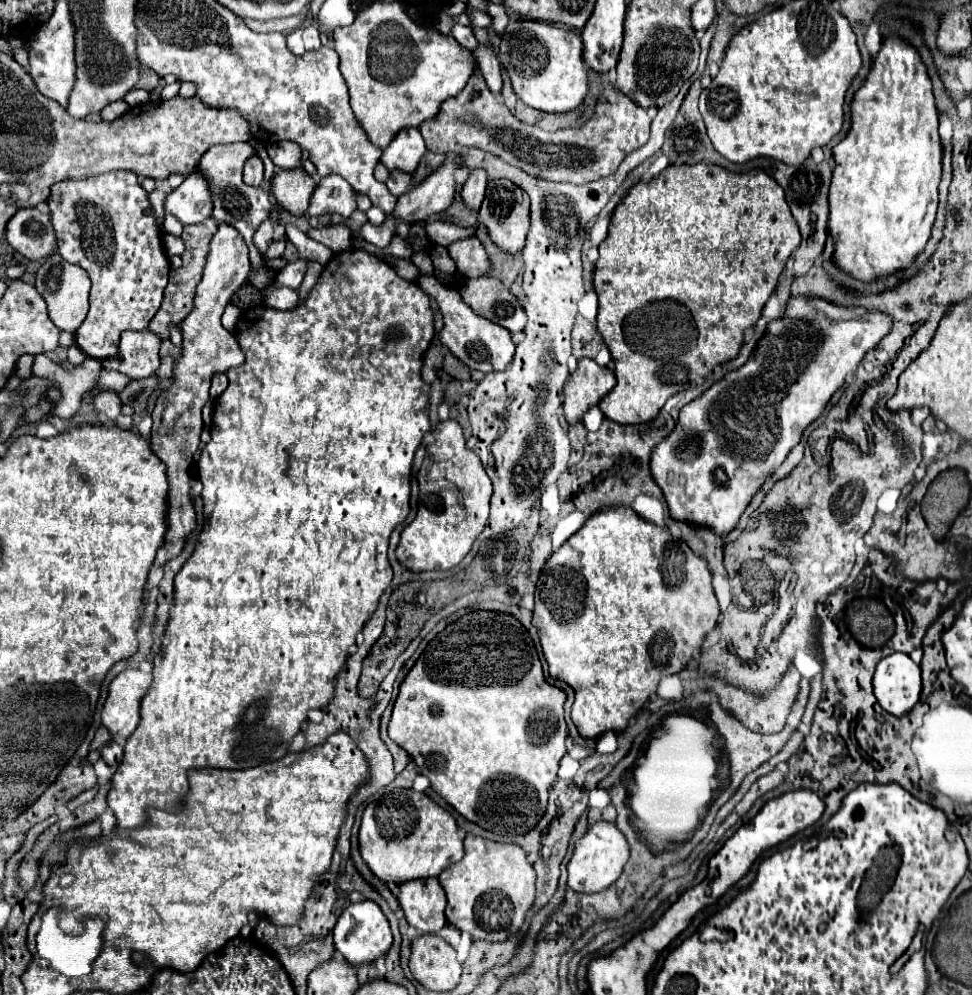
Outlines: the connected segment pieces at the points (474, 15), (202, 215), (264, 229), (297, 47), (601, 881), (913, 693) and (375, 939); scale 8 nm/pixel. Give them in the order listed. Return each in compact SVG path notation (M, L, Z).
M466 8L466 14L468 14L468 18L470 18L472 24L476 27L487 28L491 24L491 18L486 12Z
M198 172L186 176L186 180L166 196L164 208L184 226L200 224L210 218L212 202L206 178L202 178Z
M266 218L262 224L260 224L260 230L256 230L254 234L254 244L260 252L264 252L272 242L272 222L270 218Z
M294 30L292 34L288 34L286 36L286 42L288 42L288 49L294 55L299 56L306 52L302 40L302 30Z
M600 820L594 826L590 826L586 834L578 838L574 844L574 854L568 862L568 886L576 892L586 892L586 894L606 890L610 884L618 880L628 858L630 858L630 846L624 834L618 830L614 822Z
M894 652L882 658L874 672L874 696L880 706L902 716L914 708L920 698L920 666L904 652Z
M362 900L362 902L350 904L340 914L340 918L334 926L334 946L354 966L376 960L380 954L388 952L388 948L392 946L392 932L390 932L390 924L388 924L384 912L380 910L380 906L372 900Z

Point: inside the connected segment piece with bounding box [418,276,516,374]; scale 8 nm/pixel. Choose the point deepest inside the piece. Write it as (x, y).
(482, 345)

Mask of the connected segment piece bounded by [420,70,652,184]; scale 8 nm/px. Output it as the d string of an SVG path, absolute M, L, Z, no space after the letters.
M474 70L472 78L464 86L464 90L458 92L456 96L448 98L440 106L440 110L434 118L424 120L420 124L420 132L426 142L426 148L432 152L442 152L442 154L456 152L458 154L466 148L482 148L482 150L488 150L488 152L500 156L504 162L526 170L528 174L532 174L536 178L554 180L554 182L570 182L570 184L586 184L586 182L594 182L594 180L612 176L618 170L620 162L626 158L626 154L630 154L632 150L636 150L636 148L644 146L644 142L648 142L650 124L652 124L650 108L638 106L632 98L622 94L614 84L608 84L598 98L590 120L586 120L578 128L562 128L556 132L546 132L538 126L528 126L528 124L518 122L506 106L496 104L494 94L490 92L486 80L482 78L482 74L478 70Z

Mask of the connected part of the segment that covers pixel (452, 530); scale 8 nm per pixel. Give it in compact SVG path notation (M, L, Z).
M456 420L440 422L432 434L434 442L428 446L418 472L420 510L402 530L400 544L396 548L396 558L412 572L450 570L458 566L486 526L492 496L492 482L480 458L466 448L460 424Z

